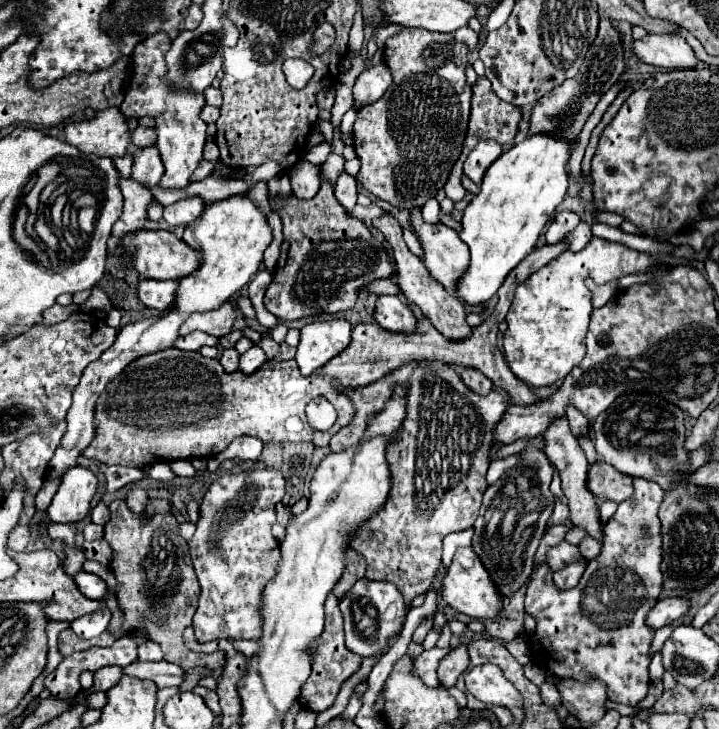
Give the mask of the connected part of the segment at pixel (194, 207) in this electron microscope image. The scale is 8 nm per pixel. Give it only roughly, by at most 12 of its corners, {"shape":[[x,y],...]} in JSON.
{"shape":[[200,197],[164,207],[168,225],[188,225],[204,210]]}

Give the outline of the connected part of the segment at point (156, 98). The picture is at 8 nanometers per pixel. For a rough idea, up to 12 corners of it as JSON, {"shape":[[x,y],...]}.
{"shape":[[168,33],[138,43],[120,111],[156,119],[162,189],[202,159],[202,93],[166,77]]}

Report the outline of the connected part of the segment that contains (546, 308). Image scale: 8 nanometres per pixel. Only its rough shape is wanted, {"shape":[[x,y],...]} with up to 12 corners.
{"shape":[[590,239],[518,285],[504,355],[530,387],[584,359],[602,285],[656,261]]}

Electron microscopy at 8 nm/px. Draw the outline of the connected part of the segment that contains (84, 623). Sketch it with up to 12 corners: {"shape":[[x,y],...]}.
{"shape":[[110,609],[76,619],[70,627],[78,637],[92,639],[106,631]]}

